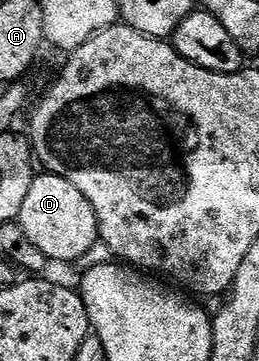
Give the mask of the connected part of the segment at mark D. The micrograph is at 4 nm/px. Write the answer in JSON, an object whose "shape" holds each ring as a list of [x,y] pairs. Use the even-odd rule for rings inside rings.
{"shape":[[[41,173],[34,178],[23,200],[19,222],[27,238],[54,264],[73,263],[99,243],[97,218],[91,201],[87,201],[71,181],[58,175]]]}

